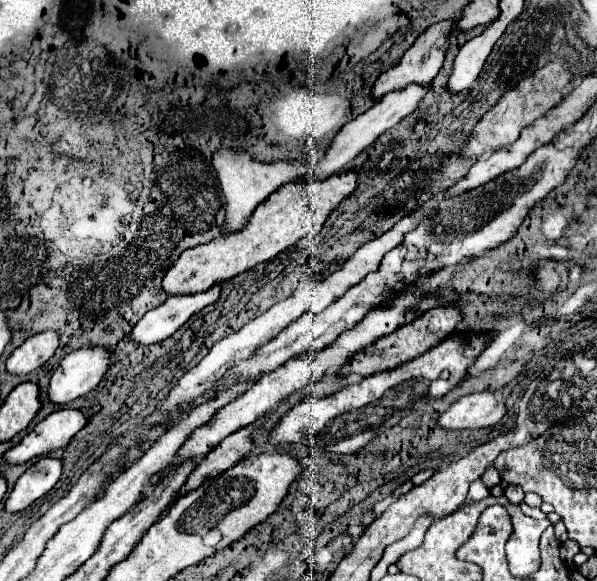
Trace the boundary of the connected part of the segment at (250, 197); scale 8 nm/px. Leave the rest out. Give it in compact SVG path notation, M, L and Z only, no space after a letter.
M218 150L214 158L214 168L220 178L222 192L226 196L226 228L224 234L242 230L242 226L248 222L250 214L258 204L262 204L272 192L276 192L284 182L294 182L300 180L308 174L308 168L302 166L300 162L274 162L274 164L262 164L250 158L248 154L240 152L236 154L234 150Z

